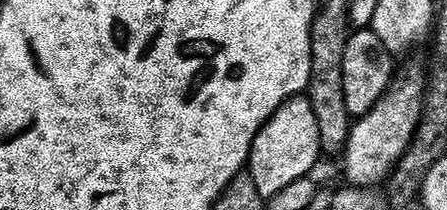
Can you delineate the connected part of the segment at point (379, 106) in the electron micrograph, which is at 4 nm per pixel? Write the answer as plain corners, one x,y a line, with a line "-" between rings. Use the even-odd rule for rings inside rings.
404,74
400,78
400,82
398,78
398,80
393,81
389,85
388,89
384,91
384,95
374,104
374,108
370,108
370,112
359,115
349,125
348,139
342,151
342,159
344,158
344,174
348,177
345,179
351,185
361,188
372,188
377,184
383,183
388,175
392,173
393,166
408,150
408,146
411,144
412,137
416,132
416,123
412,119
415,119
422,112
425,87
426,82
421,75
419,78
416,74
-
400,106
404,106
404,114
410,118
409,122
396,122
396,113
399,112

